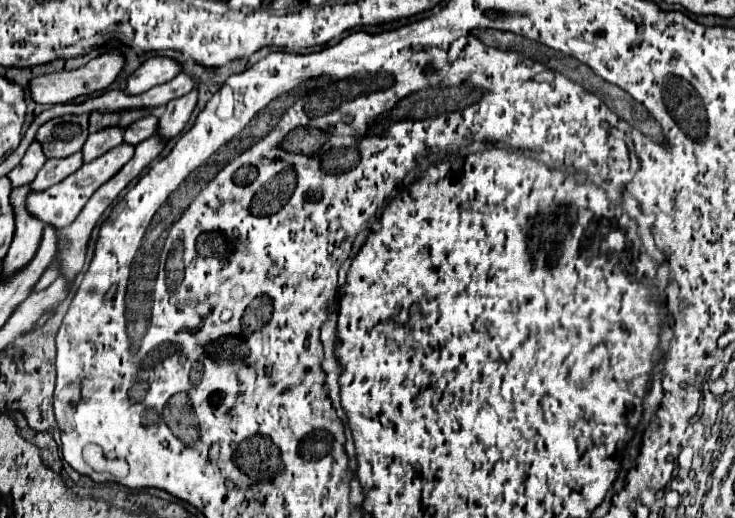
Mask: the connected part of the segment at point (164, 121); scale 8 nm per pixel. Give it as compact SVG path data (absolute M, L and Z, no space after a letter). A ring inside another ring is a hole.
M194 88L186 96L180 96L180 98L168 102L160 116L158 132L164 138L174 138L176 134L180 134L182 128L186 126L186 122L190 120L196 104L198 104L198 88Z

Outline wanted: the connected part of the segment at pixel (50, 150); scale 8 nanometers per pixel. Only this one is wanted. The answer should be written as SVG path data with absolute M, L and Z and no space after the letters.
M70 114L42 124L36 140L42 144L46 158L66 158L82 150L88 134L88 114Z

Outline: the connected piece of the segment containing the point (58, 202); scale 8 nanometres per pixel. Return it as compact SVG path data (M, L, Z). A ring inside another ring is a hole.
M126 142L118 144L116 148L108 150L108 152L102 154L100 158L96 158L96 160L84 164L82 168L78 168L74 174L70 174L70 176L68 176L66 180L62 180L60 184L52 186L52 188L48 188L48 190L42 190L42 192L32 192L32 194L28 196L28 200L26 200L28 212L32 212L32 216L36 216L38 220L42 220L42 222L46 222L46 224L52 224L52 226L56 226L56 228L66 228L66 226L70 226L70 224L76 220L76 216L80 214L80 210L86 206L88 198L90 198L104 182L108 182L132 156L134 156L134 146L132 146L132 144L126 144Z

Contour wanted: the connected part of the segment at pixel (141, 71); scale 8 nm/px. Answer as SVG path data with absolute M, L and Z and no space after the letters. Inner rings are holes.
M152 56L146 62L140 64L140 68L128 78L126 92L128 94L142 94L150 90L152 86L164 84L178 76L182 70L182 64L178 60L166 58L166 56Z

